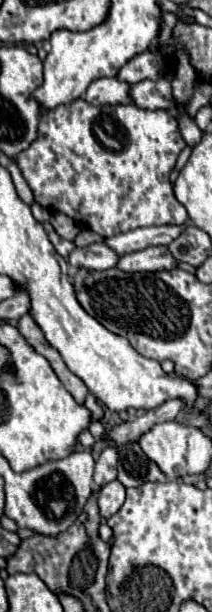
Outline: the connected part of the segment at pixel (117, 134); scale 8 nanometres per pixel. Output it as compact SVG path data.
M78 98L72 104L44 112L38 124L38 138L28 150L16 156L16 164L34 192L34 202L50 212L68 214L76 224L94 230L102 238L116 236L140 226L182 226L188 222L184 206L174 198L170 172L186 146L178 120L166 110L144 110L136 104L92 106Z

